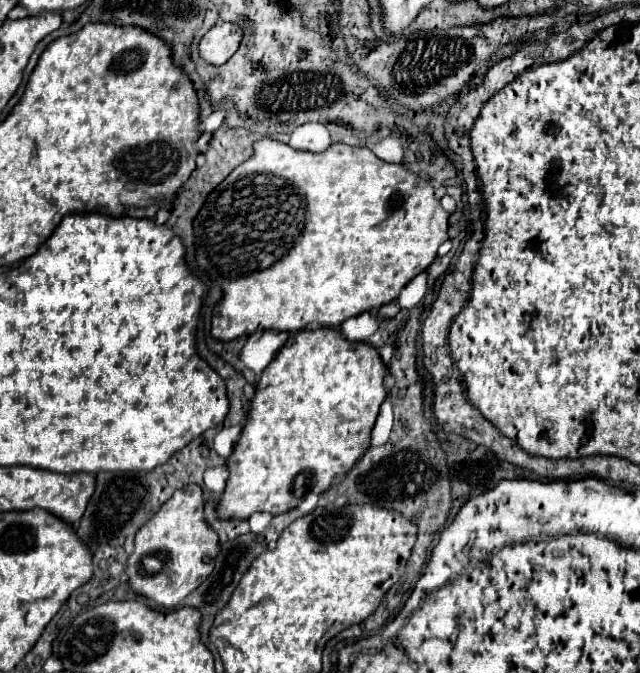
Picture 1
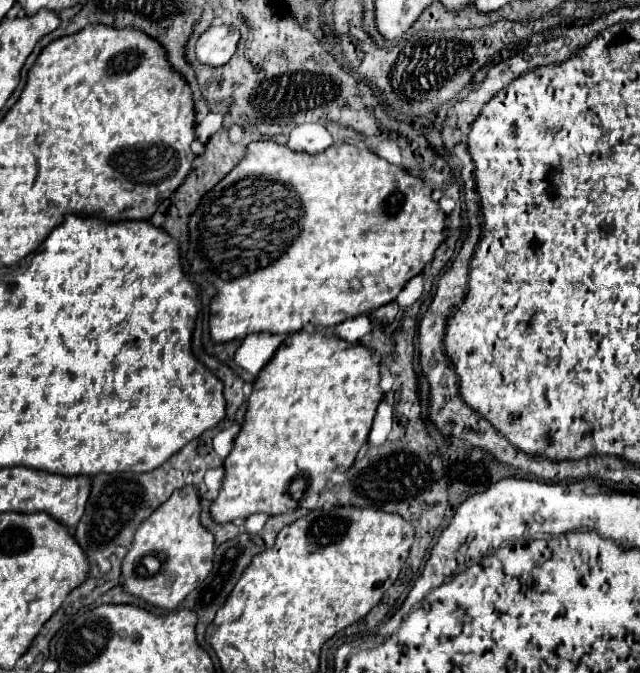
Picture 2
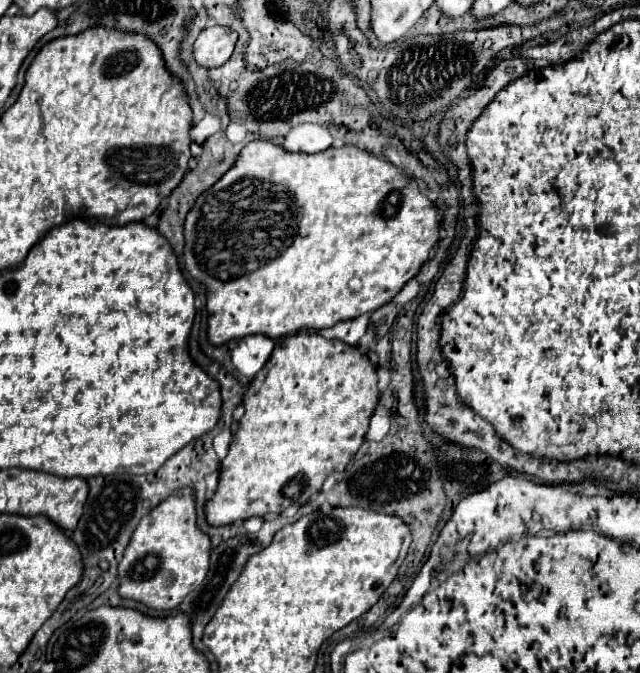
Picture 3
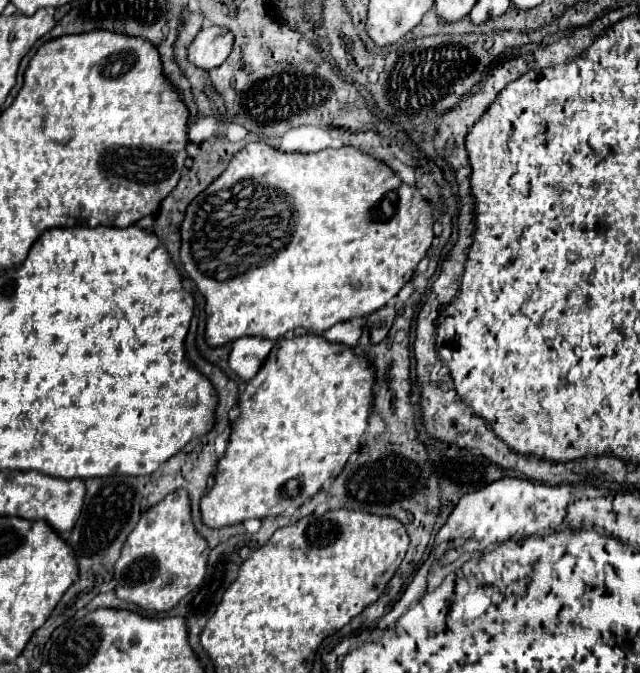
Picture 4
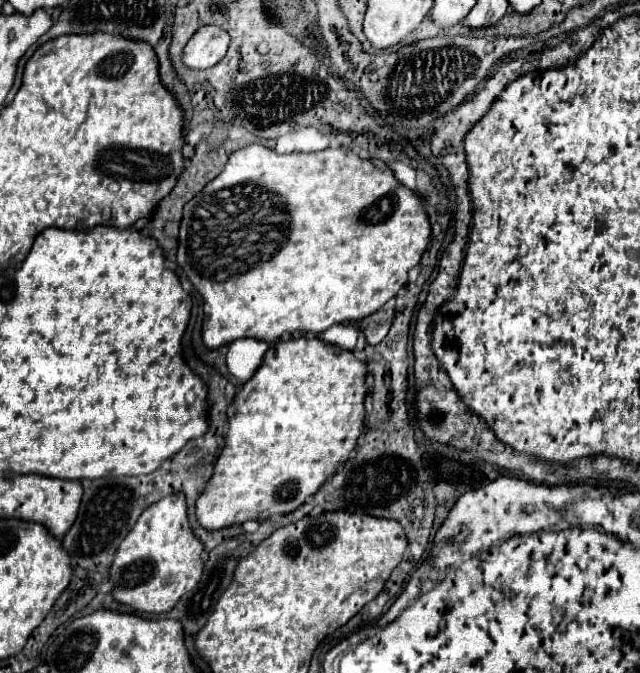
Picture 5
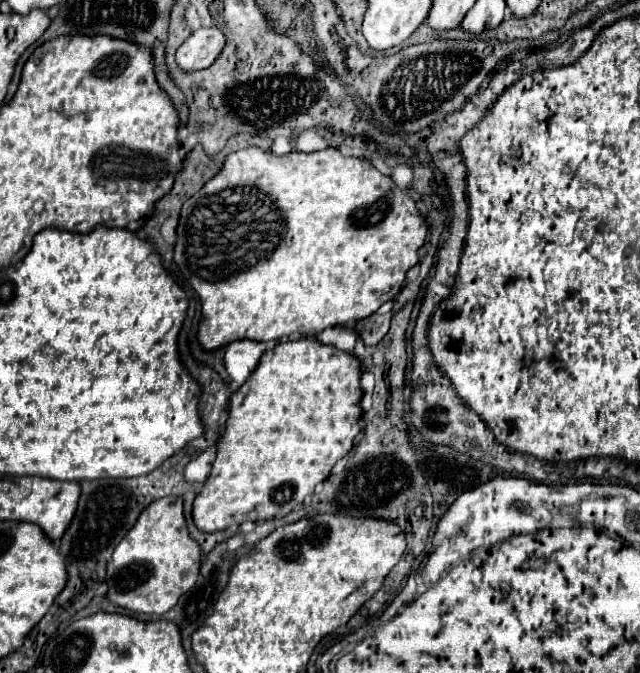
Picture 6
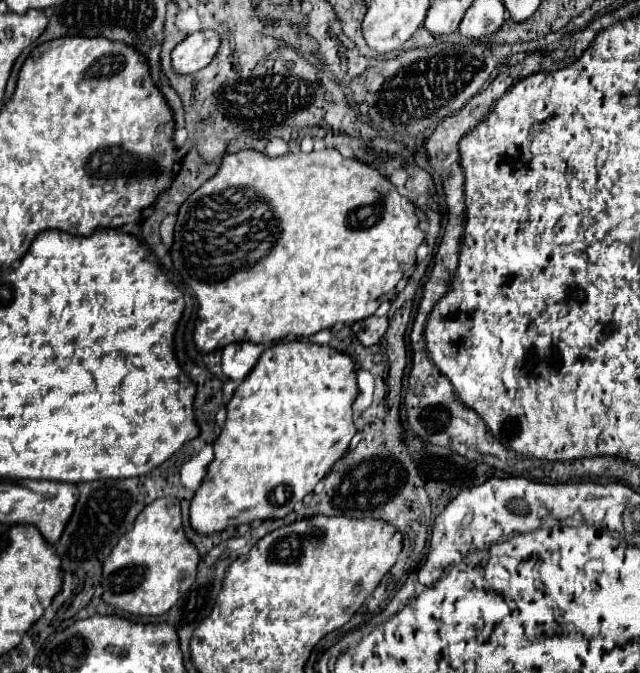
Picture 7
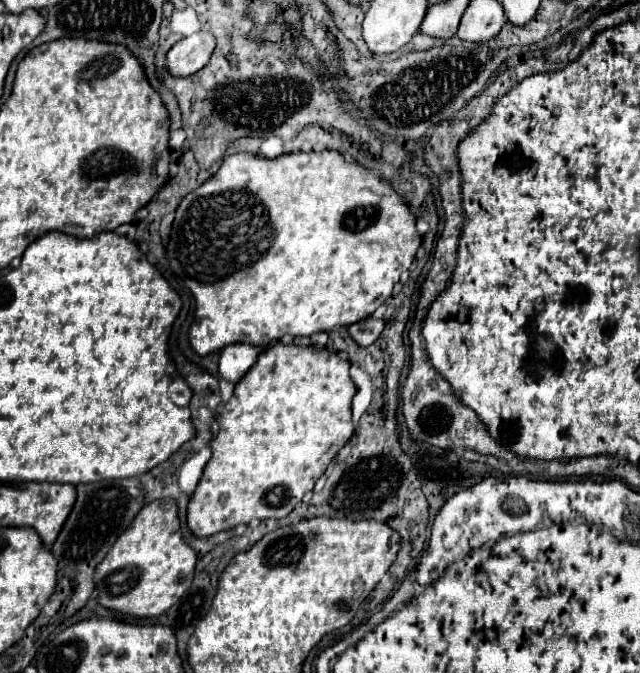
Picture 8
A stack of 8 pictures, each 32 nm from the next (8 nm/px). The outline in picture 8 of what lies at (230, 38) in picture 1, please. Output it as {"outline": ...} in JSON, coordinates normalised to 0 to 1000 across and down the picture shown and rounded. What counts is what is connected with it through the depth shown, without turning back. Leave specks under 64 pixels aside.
{"outline":[[[309,48],[284,56],[259,77],[263,107],[275,116],[291,116],[306,110],[325,95],[334,68],[338,68],[334,53],[325,48]]]}

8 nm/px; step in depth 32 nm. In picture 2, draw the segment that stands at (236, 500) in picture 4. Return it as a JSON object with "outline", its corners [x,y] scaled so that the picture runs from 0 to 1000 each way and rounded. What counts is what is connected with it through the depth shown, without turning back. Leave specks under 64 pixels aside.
{"outline":[[[463,493],[463,496],[453,496],[434,514],[434,520],[428,523],[425,535],[406,550],[406,556],[400,559],[400,565],[394,571],[394,582],[391,582],[388,597],[384,597],[384,618],[381,618],[378,636],[375,636],[375,642],[372,642],[372,648],[366,654],[366,663],[363,663],[356,681],[350,684],[350,716],[347,716],[344,734],[328,749],[331,773],[341,776],[341,779],[356,779],[356,776],[366,776],[369,770],[372,773],[384,773],[394,764],[422,764],[422,767],[444,764],[453,755],[469,755],[478,746],[478,740],[484,737],[484,731],[497,734],[506,725],[516,701],[541,701],[550,692],[563,663],[575,654],[575,642],[578,642],[578,630],[581,630],[588,603],[597,594],[591,544],[594,541],[581,532],[581,520],[575,520],[575,517],[569,517],[563,511],[544,511],[544,508],[538,508],[538,505],[525,502],[525,499],[506,499],[503,493]]]}

